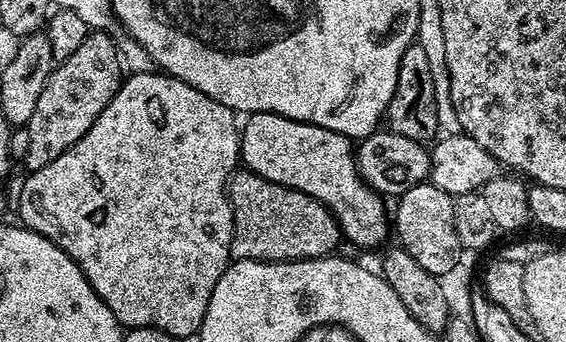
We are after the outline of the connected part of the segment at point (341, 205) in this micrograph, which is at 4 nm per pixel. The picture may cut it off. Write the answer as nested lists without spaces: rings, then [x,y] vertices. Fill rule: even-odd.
[[[250,113],[244,118],[239,129],[241,135],[241,151],[239,161],[244,168],[250,169],[255,175],[263,175],[271,183],[279,183],[288,189],[306,193],[315,198],[324,209],[329,209],[331,215],[341,228],[341,236],[346,242],[358,245],[361,249],[373,249],[376,245],[386,244],[385,236],[391,233],[391,213],[385,210],[386,202],[382,194],[376,193],[371,186],[361,180],[357,170],[355,145],[350,138],[327,131],[327,127],[312,125],[306,121],[287,119],[274,113]]]

